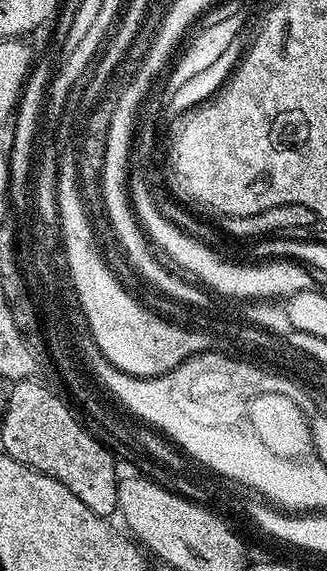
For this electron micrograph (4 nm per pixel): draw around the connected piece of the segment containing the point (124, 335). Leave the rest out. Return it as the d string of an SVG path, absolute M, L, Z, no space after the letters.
M69 161L59 164L57 173L57 201L58 201L58 224L60 226L61 250L65 253L67 267L70 269L70 281L73 285L74 293L81 306L82 313L86 317L86 322L90 327L90 333L94 337L95 343L103 355L109 359L116 368L123 373L129 373L131 377L158 377L162 373L167 373L176 368L180 363L184 363L195 353L208 353L215 348L215 336L204 337L198 334L182 332L168 325L163 325L160 321L155 321L154 317L147 316L134 301L126 297L126 293L114 284L114 281L107 276L106 268L103 268L102 261L95 254L94 245L91 244L90 229L87 228L86 219L82 214L82 206L78 203L77 193L74 192L74 169Z

